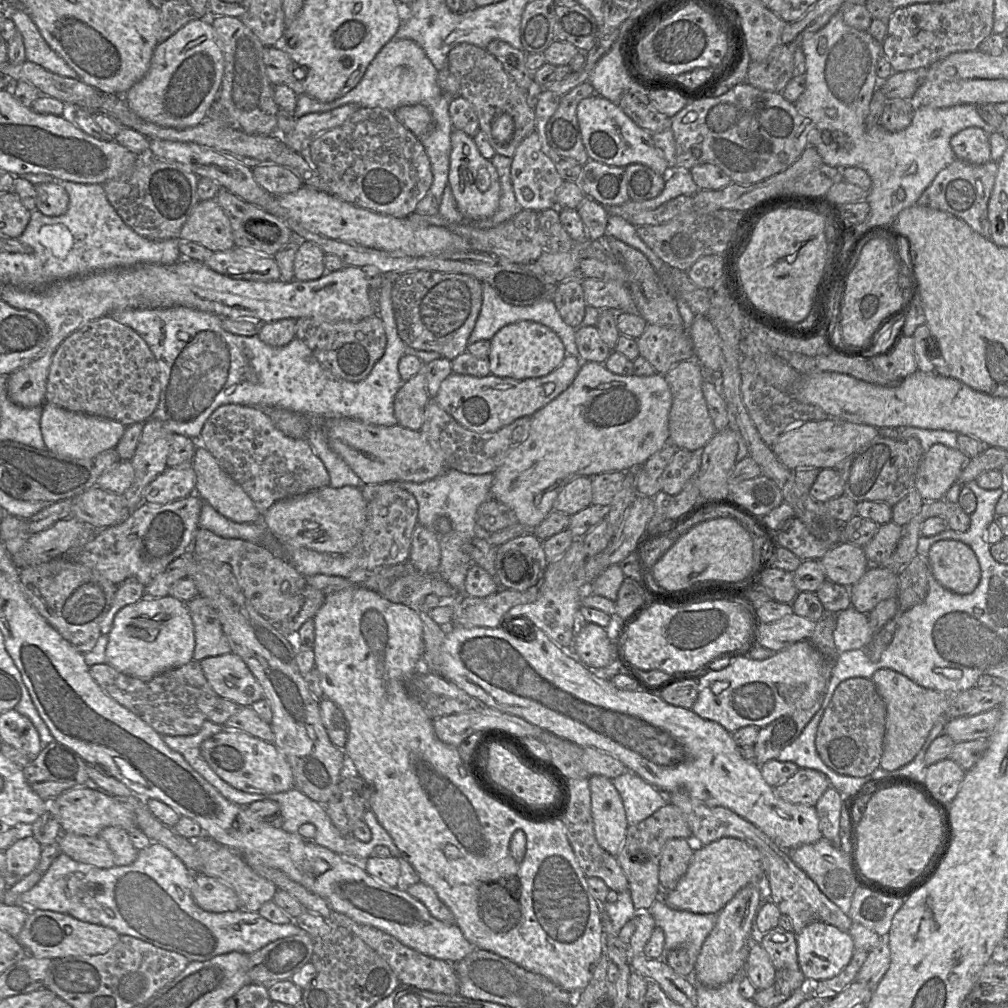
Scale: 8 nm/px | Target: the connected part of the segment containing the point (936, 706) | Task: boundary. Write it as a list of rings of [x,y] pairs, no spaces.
[[[888,668],[876,671],[871,680],[874,682],[886,706],[884,747],[880,760],[880,767],[887,771],[894,771],[904,767],[915,758],[924,745],[935,723],[945,716],[945,712],[952,701],[952,695],[958,693],[945,693],[924,688],[914,683],[903,674]]]

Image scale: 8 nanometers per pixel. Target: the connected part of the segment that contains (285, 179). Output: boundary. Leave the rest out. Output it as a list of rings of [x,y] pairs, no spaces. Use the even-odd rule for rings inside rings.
[[[280,165],[257,166],[252,173],[258,185],[274,196],[293,193],[303,186],[297,175]]]

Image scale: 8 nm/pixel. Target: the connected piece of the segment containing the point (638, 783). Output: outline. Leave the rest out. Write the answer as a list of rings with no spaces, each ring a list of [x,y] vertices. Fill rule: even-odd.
[[[628,770],[611,781],[622,799],[628,826],[645,820],[668,803],[666,793]]]

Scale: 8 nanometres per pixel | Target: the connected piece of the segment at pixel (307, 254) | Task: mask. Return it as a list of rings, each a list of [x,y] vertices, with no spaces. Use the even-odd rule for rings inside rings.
[[[302,241],[294,259],[294,278],[299,281],[315,280],[327,271],[324,266],[325,253],[313,242]]]

